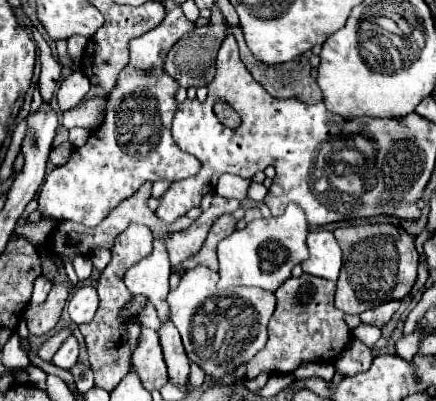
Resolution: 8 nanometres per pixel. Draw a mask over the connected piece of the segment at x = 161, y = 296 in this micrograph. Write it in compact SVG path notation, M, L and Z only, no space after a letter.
M155 240L151 256L143 258L125 274L125 284L131 290L131 294L143 294L159 310L159 318L163 322L167 322L171 316L167 304L169 274L171 264L167 250L163 248L163 240Z

